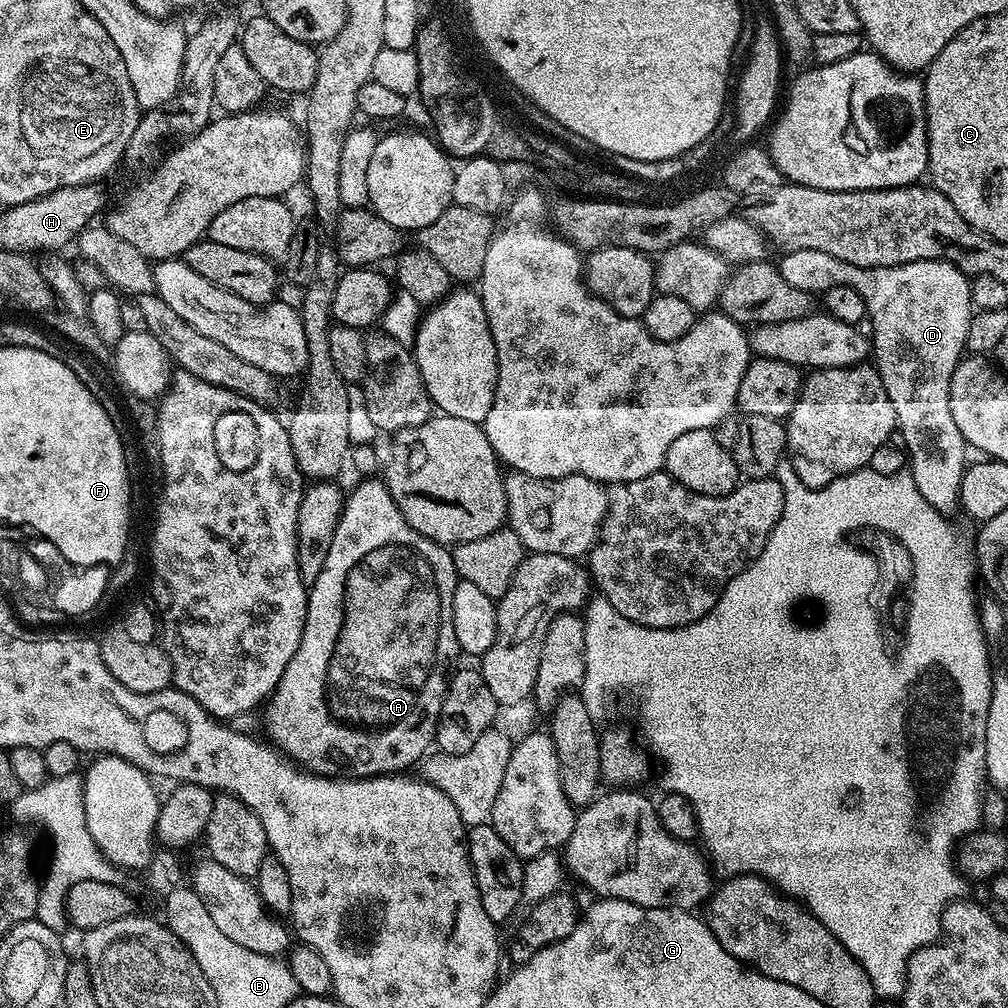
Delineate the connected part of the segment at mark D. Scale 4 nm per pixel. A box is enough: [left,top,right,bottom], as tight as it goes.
[778,250,974,513]

